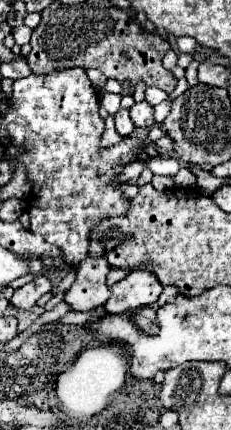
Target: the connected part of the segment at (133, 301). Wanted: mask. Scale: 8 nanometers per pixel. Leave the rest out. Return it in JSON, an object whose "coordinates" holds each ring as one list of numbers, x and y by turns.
{"coordinates":[[132,271,120,283,110,287,110,299,106,301,108,313,126,313,156,303,162,293,162,285,150,271]]}

